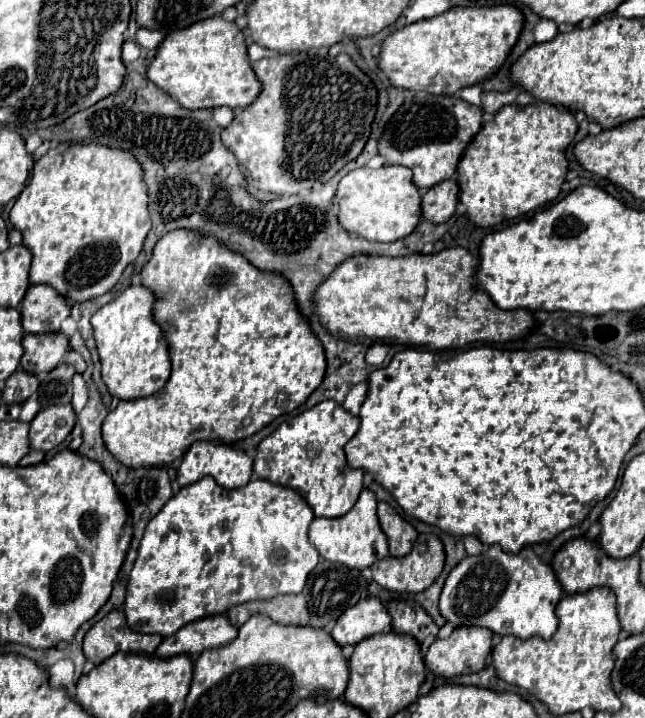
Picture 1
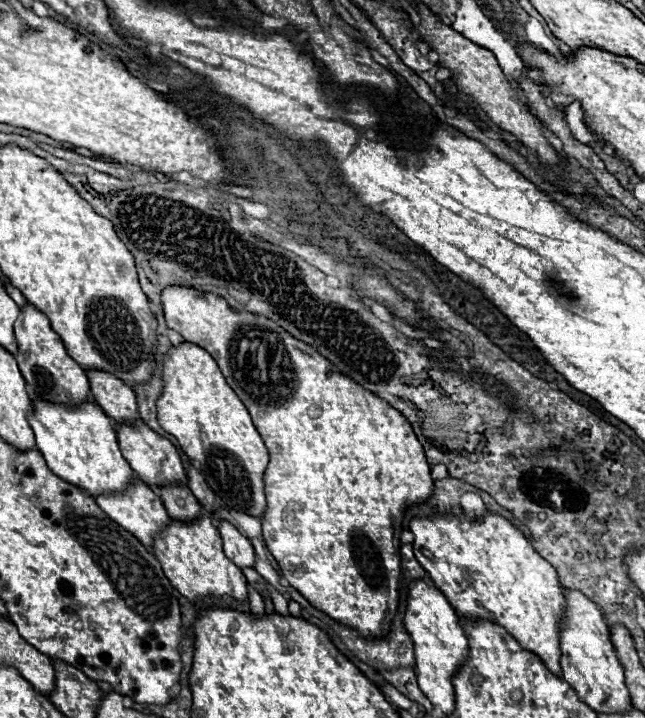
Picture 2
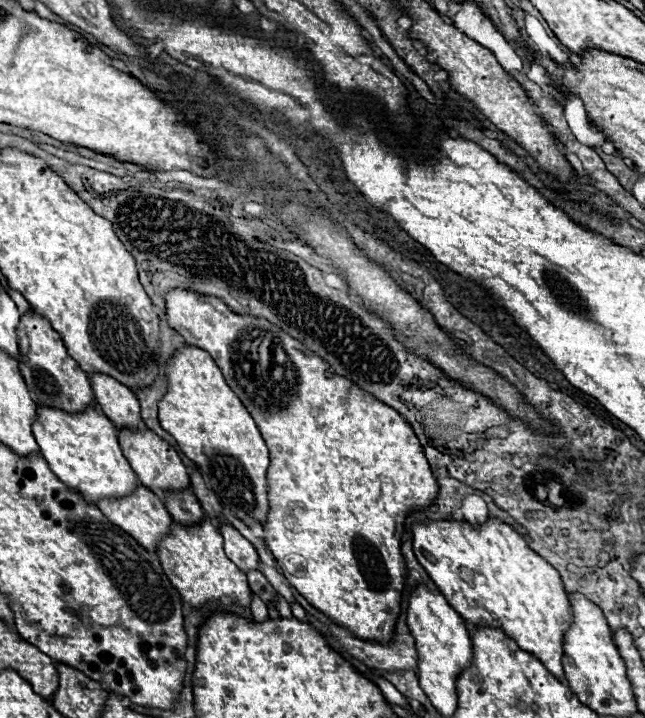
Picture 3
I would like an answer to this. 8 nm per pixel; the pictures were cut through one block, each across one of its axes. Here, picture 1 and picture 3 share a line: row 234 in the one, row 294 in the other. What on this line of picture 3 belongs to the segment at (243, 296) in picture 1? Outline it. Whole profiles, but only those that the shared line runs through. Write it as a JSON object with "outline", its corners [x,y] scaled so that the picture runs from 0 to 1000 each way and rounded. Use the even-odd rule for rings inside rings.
{"outline":[[[267,404],[260,415],[254,415],[257,432],[260,432],[260,451],[285,468],[288,479],[307,482],[335,501],[338,513],[344,515],[353,538],[369,549],[375,563],[384,568],[391,577],[416,627],[419,627],[419,649],[412,657],[412,671],[416,671],[416,696],[419,696],[419,710],[409,727],[409,755],[422,774],[428,774],[431,788],[437,791],[440,805],[456,816],[490,850],[502,852],[509,861],[515,861],[524,872],[533,872],[546,877],[555,889],[561,891],[580,891],[580,894],[605,894],[611,883],[611,869],[614,858],[620,855],[620,833],[623,833],[623,819],[629,808],[629,791],[626,791],[626,777],[620,772],[620,749],[626,744],[626,735],[617,735],[626,730],[626,721],[633,719],[636,710],[642,708],[657,708],[667,705],[676,694],[679,674],[676,666],[667,657],[667,649],[660,643],[657,627],[639,599],[639,593],[602,563],[589,560],[586,554],[577,554],[577,549],[564,549],[558,538],[549,532],[540,532],[540,526],[524,524],[518,518],[509,518],[512,510],[496,501],[484,487],[478,487],[468,476],[459,476],[453,468],[440,465],[431,454],[422,454],[422,448],[409,448],[409,443],[391,443],[378,437],[360,435],[341,415],[322,412],[322,409],[298,409],[298,404]]]}

